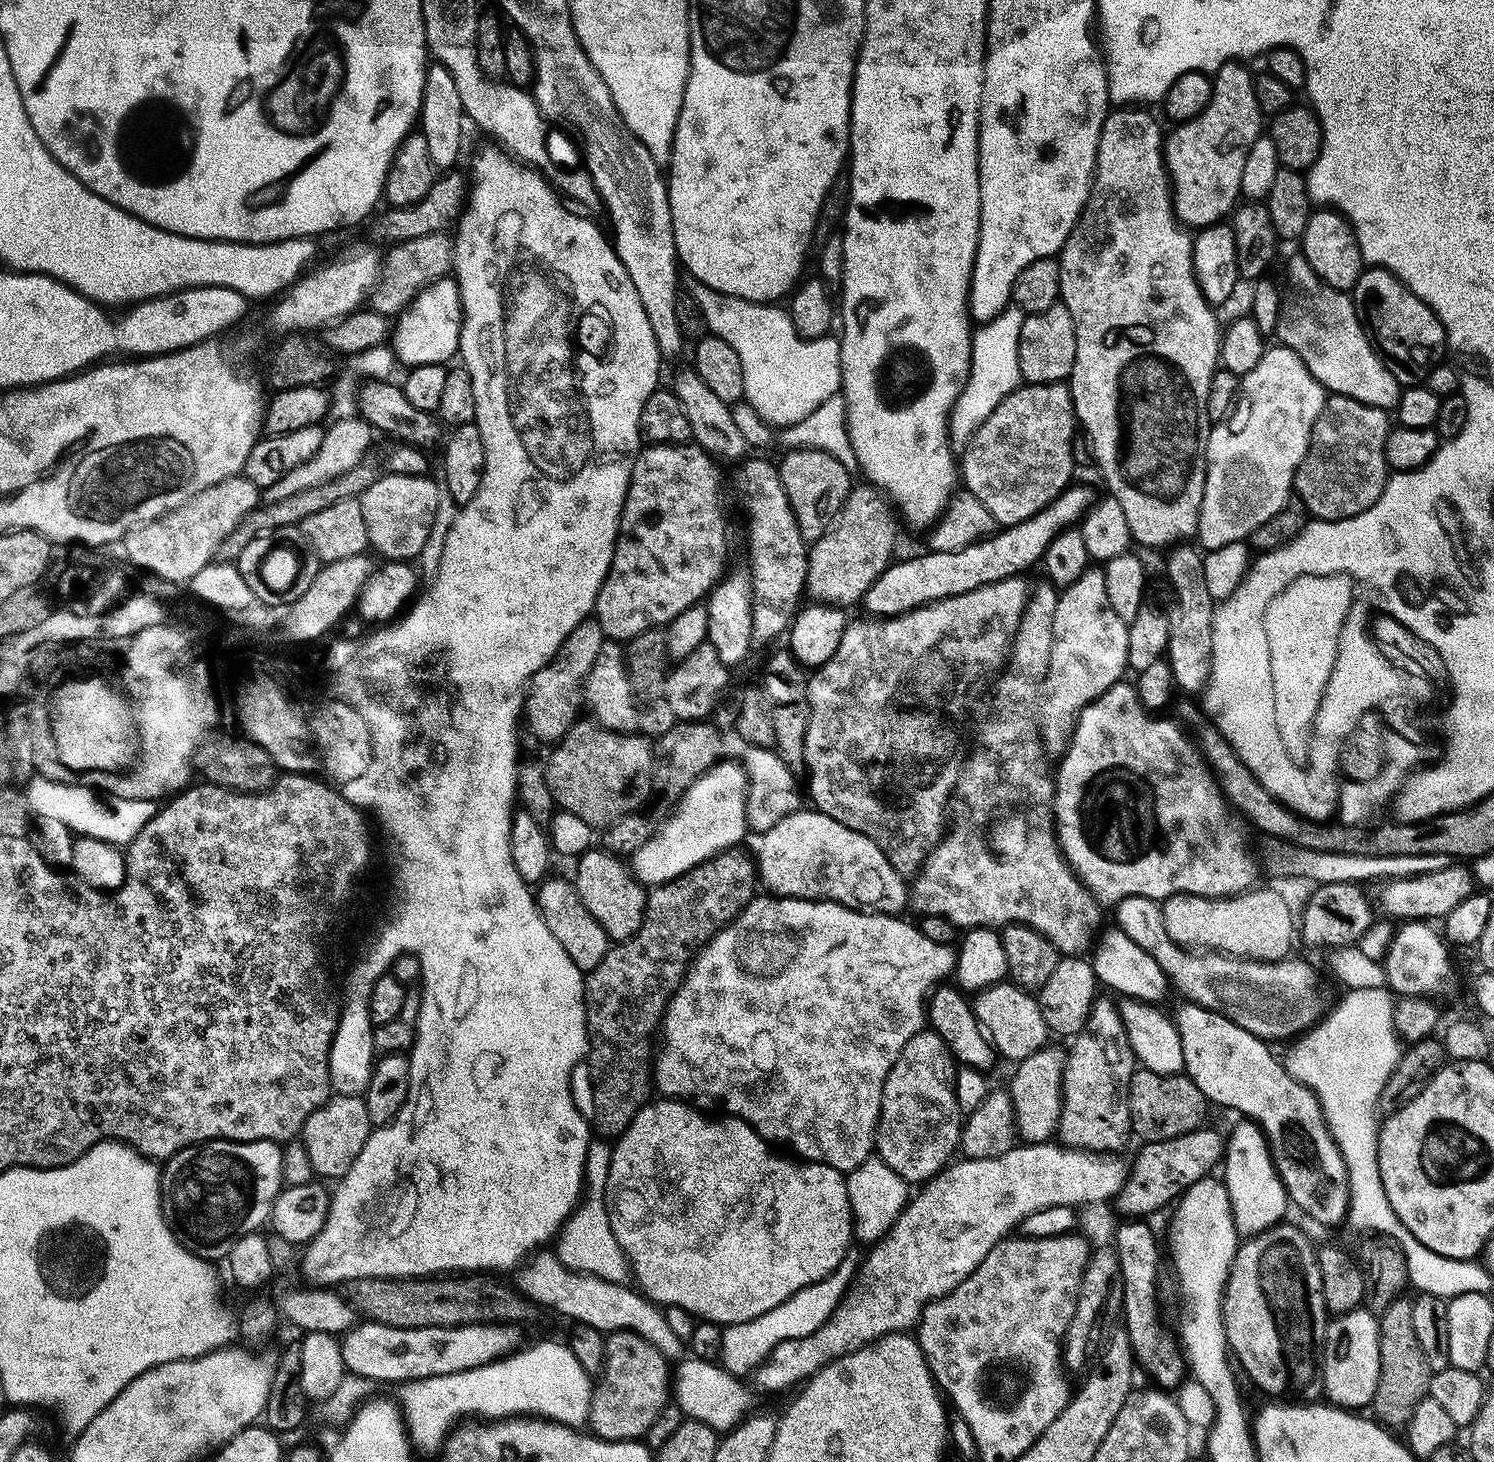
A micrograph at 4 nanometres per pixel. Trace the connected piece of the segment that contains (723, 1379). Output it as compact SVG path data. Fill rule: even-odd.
M690 1356L681 1359L676 1367L672 1378L672 1394L674 1402L687 1419L700 1421L723 1434L740 1423L753 1409L752 1396L743 1385L744 1382L721 1365Z

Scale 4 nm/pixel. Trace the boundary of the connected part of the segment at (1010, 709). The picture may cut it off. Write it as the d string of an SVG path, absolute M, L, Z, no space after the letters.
M1040 584L1031 589L1028 601L1026 602L1026 610L1022 614L1022 622L1018 626L1018 634L1014 638L1012 643L1012 655L1005 665L1002 675L999 677L998 683L994 688L994 695L990 700L990 711L986 716L986 723L979 729L978 739L975 741L974 749L969 755L967 764L964 765L964 773L960 776L960 781L956 784L956 790L954 793L954 815L951 817L950 823L947 825L946 831L943 836L940 837L934 847L932 847L932 853L927 856L920 865L920 870L918 875L911 881L910 884L910 904L914 909L917 908L917 913L920 916L929 916L930 914L938 914L939 916L945 916L950 918L950 922L956 924L957 929L967 930L969 928L996 928L997 926L1003 926L1005 924L1028 924L1031 928L1038 930L1045 938L1047 938L1053 946L1056 947L1056 951L1060 953L1061 956L1084 956L1085 953L1093 947L1094 941L1097 939L1098 933L1101 931L1102 925L1100 926L1100 911L1102 911L1102 905L1099 900L1096 899L1095 894L1093 894L1084 884L1080 881L1076 873L1072 871L1072 868L1068 865L1068 860L1064 856L1063 852L1060 851L1060 841L1056 839L1056 782L1054 779L1054 768L1048 765L1048 759L1050 759L1049 753L1046 751L1044 745L1044 738L1042 735L1042 697L1046 692L1046 685L1048 682L1048 667L1050 666L1050 650L1052 649L1052 639L1054 638L1054 610L1056 609L1056 597L1058 595L1058 588L1055 588L1052 584Z

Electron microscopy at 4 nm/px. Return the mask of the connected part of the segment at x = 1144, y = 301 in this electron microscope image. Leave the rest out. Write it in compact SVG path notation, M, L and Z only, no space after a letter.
M1116 106L1109 111L1106 119L1102 122L1102 134L1098 134L1098 154L1096 155L1096 173L1092 176L1092 189L1088 194L1088 200L1084 204L1082 214L1078 218L1078 222L1074 226L1074 230L1070 230L1070 234L1066 238L1066 242L1061 246L1058 253L1060 262L1060 298L1059 303L1066 306L1066 310L1070 310L1070 318L1074 318L1074 338L1076 339L1076 349L1074 350L1074 366L1072 367L1072 375L1067 381L1068 389L1072 391L1072 405L1076 411L1076 423L1082 429L1083 435L1088 441L1091 451L1091 459L1096 464L1096 468L1100 471L1100 476L1104 479L1107 495L1112 496L1122 506L1123 513L1126 514L1126 526L1130 526L1130 534L1133 541L1144 548L1164 548L1179 545L1181 542L1187 541L1189 538L1196 536L1196 527L1198 526L1198 518L1200 517L1200 507L1202 506L1202 490L1206 486L1206 446L1208 445L1208 434L1210 431L1210 421L1206 414L1206 393L1210 391L1210 378L1216 373L1218 361L1220 359L1220 338L1222 335L1222 324L1216 321L1213 305L1208 303L1207 298L1202 294L1202 290L1196 281L1196 275L1192 269L1192 241L1193 233L1189 231L1185 225L1176 219L1176 211L1172 209L1172 182L1168 179L1168 167L1164 165L1164 142L1166 139L1165 129L1160 129L1160 124L1147 112L1144 106Z

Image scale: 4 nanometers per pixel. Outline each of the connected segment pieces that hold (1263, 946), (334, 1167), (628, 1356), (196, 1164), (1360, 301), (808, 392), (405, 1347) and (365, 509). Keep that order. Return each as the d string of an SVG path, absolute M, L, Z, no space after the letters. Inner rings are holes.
M1257 886L1239 896L1206 898L1178 894L1163 901L1164 925L1175 944L1188 950L1215 950L1249 960L1282 960L1294 940L1294 912L1276 892Z
M329 1095L327 1102L321 1108L316 1108L310 1118L306 1118L302 1129L302 1143L306 1154L310 1156L313 1173L317 1177L344 1176L354 1158L358 1158L362 1146L366 1146L366 1138L372 1133L373 1127L360 1096Z
M633 1332L606 1336L606 1362L592 1389L586 1421L591 1435L601 1440L640 1440L670 1400L670 1361L646 1338ZM669 1368L669 1370L668 1370Z
M210 1140L203 1144L193 1144L191 1148L184 1148L180 1152L176 1152L173 1156L169 1156L163 1161L162 1171L160 1174L160 1208L164 1212L165 1220L173 1225L181 1224L181 1228L175 1229L176 1238L180 1241L180 1245L188 1248L198 1258L209 1262L223 1261L226 1253L232 1244L238 1238L242 1238L246 1234L263 1229L269 1223L272 1214L272 1204L276 1197L282 1191L282 1148L277 1141L274 1140Z
M1375 266L1365 267L1356 285L1350 289L1350 295L1360 325L1386 370L1390 370L1402 386L1424 384L1430 370L1445 359L1444 352L1448 348L1448 336L1434 310L1430 310L1430 306L1426 306L1426 302L1422 302L1422 298L1410 291L1393 272Z
M689 279L687 291L690 293L696 305L702 310L702 314L708 323L708 332L711 335L722 338L722 342L730 342L738 359L742 361L742 382L744 383L744 400L754 410L758 410L761 420L767 424L783 430L802 422L826 398L837 395L840 387L840 342L834 335L823 336L817 340L803 340L794 330L792 320L783 307L772 302L757 302L755 300L743 300L737 296L724 296L716 292L710 286L706 286L701 280Z
M356 1322L347 1332L343 1333L340 1340L340 1350L342 1352L342 1358L344 1359L345 1369L351 1375L360 1376L363 1380L369 1382L375 1382L375 1380L381 1380L384 1384L393 1384L393 1386L399 1386L407 1384L410 1380L425 1380L426 1378L434 1378L435 1376L441 1376L442 1374L454 1374L455 1372L461 1372L462 1370L470 1370L471 1368L477 1368L483 1364L489 1364L495 1360L500 1360L504 1356L510 1356L513 1352L517 1351L521 1347L522 1341L520 1341L521 1329L515 1324L511 1323L479 1323L479 1324L464 1324L458 1325L456 1328L414 1328L414 1329L402 1329L395 1328L394 1326L377 1324L373 1322Z
M384 474L365 490L363 496L359 497L362 518L366 518L366 534L371 551L373 553L381 552L385 561L408 562L419 557L423 543L430 534L441 491L437 481L435 484L434 481L428 479L427 475L394 476Z

